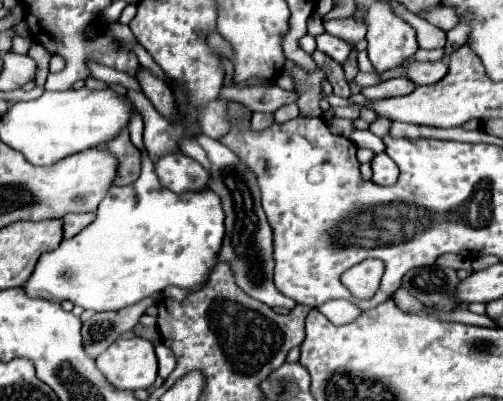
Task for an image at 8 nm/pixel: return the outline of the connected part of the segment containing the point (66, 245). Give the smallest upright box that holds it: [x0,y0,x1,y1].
[23,152,225,312]

